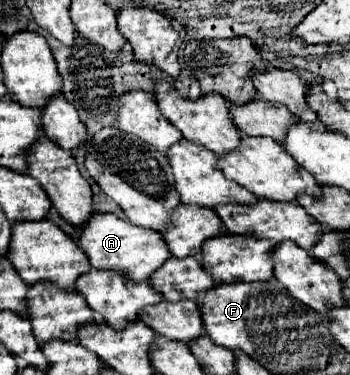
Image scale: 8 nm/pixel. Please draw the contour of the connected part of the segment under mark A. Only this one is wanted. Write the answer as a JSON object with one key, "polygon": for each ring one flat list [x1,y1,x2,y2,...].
{"polygon":[[94,213,90,217,90,223,86,223,82,235,80,235,80,247,92,259,94,269,112,269,134,283,148,281,150,275,164,265,164,261,170,257,168,245,162,239,162,235,154,229,144,229,138,225,132,225,128,221,118,219,112,213]]}

